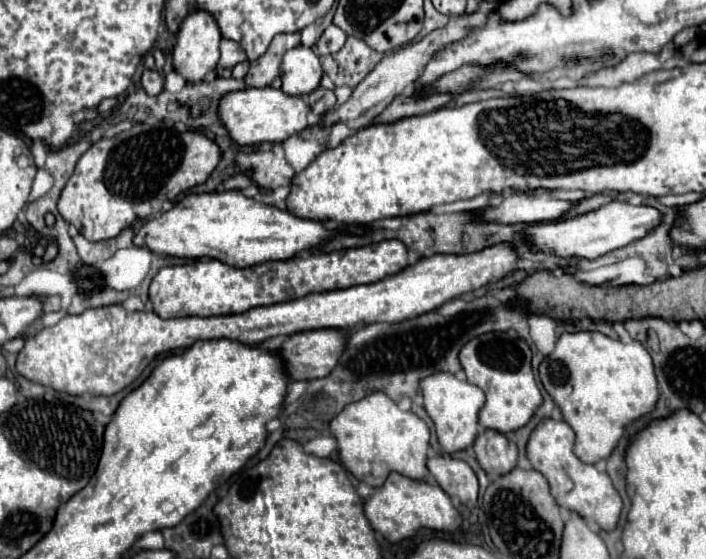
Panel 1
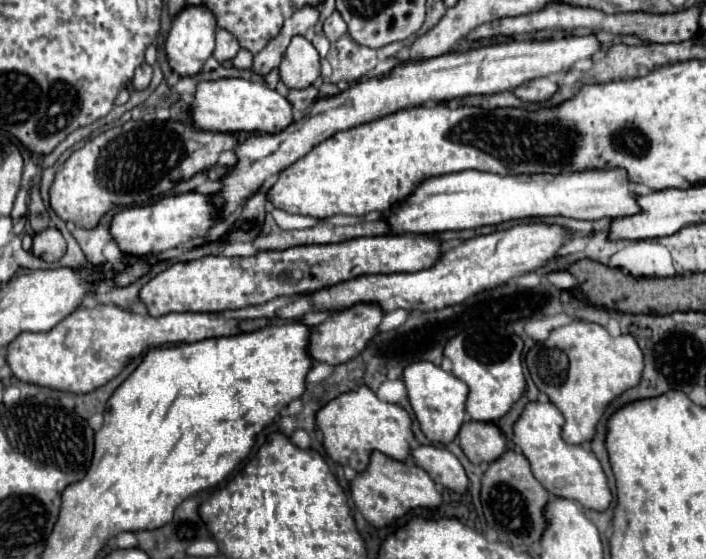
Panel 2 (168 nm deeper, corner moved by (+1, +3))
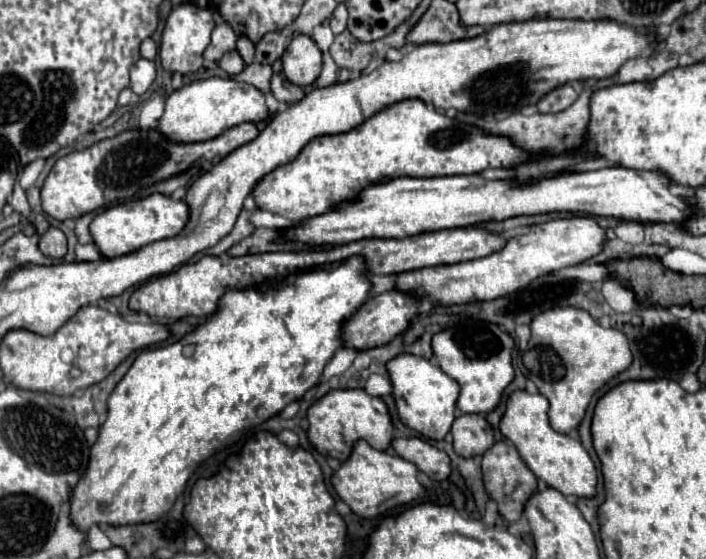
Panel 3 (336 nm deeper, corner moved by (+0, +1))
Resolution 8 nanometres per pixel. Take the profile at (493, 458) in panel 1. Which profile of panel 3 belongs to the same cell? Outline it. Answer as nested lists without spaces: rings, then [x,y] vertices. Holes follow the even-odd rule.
[[[479,414],[457,416],[451,434],[453,434],[453,448],[463,458],[481,456],[495,444],[493,428],[485,420],[485,416]]]

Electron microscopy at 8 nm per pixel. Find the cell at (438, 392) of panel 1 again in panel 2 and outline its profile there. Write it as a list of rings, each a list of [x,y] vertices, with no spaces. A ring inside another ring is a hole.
[[[420,360],[414,364],[408,364],[402,372],[402,380],[408,392],[410,406],[420,422],[420,430],[432,444],[448,444],[456,438],[460,426],[464,424],[466,416],[466,396],[468,396],[468,386],[458,380],[452,372],[444,372],[440,366]]]

